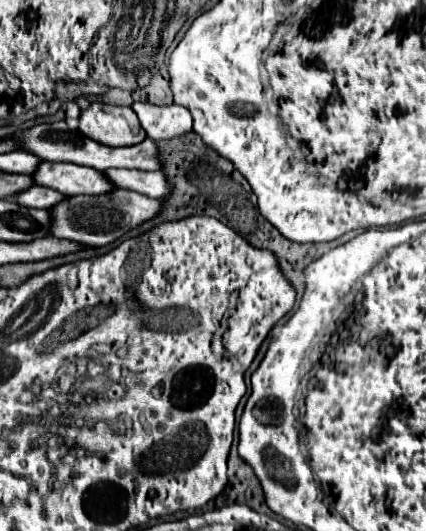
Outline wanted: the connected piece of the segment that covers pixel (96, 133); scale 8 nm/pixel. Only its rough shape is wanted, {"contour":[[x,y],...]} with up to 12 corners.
{"contour":[[93,102],[79,130],[105,146],[143,142],[137,114]]}

